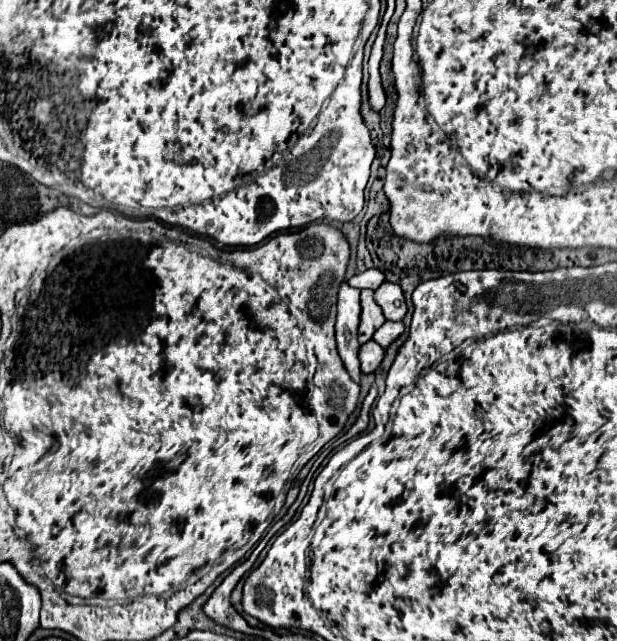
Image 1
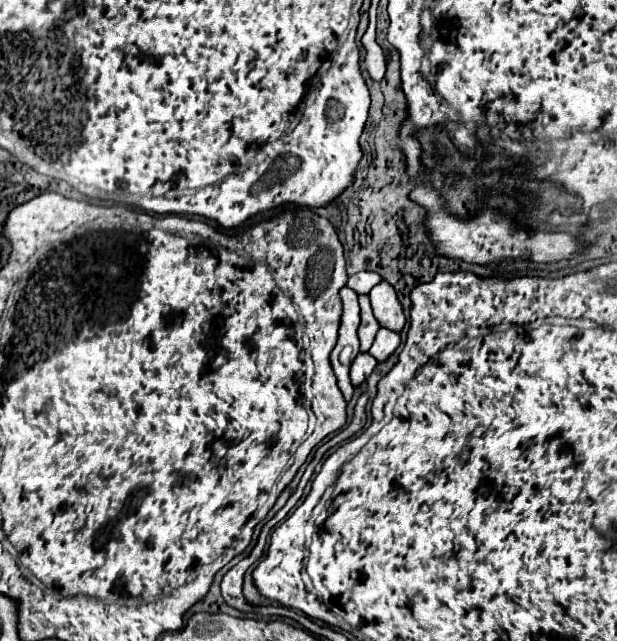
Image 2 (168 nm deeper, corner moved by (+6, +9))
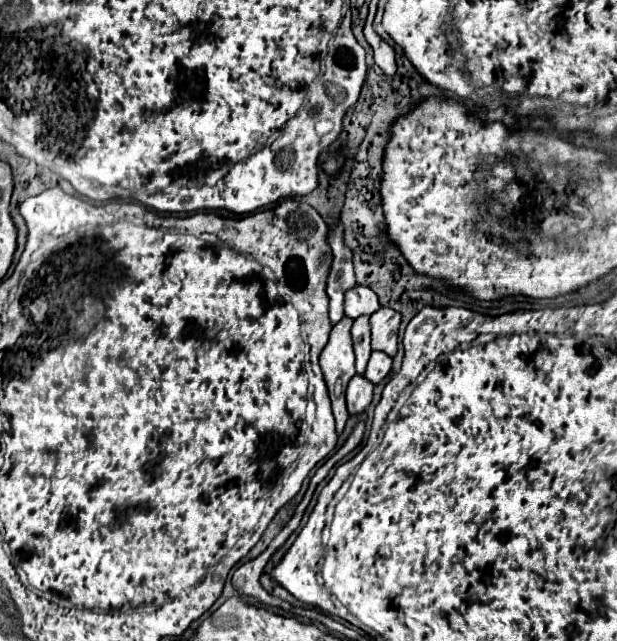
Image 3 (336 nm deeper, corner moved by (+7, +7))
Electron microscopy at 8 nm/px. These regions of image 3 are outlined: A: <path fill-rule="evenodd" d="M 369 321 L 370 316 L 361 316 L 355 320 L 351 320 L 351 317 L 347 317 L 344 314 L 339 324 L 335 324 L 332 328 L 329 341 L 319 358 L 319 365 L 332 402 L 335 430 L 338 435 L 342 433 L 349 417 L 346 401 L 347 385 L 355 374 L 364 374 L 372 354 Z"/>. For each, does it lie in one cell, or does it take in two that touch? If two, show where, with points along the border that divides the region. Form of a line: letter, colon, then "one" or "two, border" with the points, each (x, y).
A: two, border (353, 320), (350, 331), (352, 352), (354, 354), (354, 369), (357, 373)

